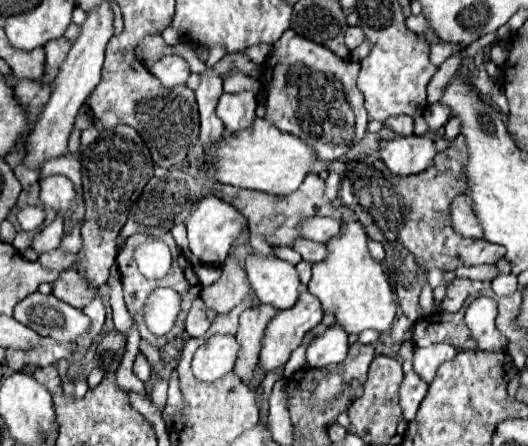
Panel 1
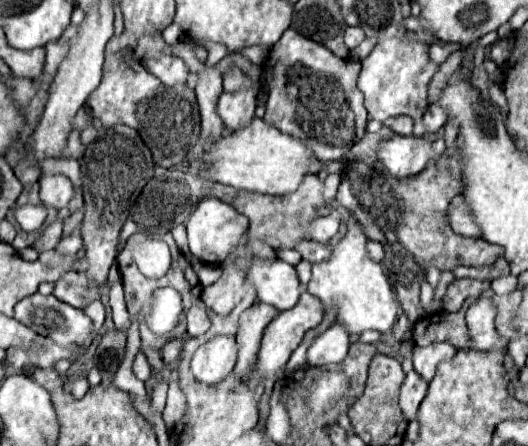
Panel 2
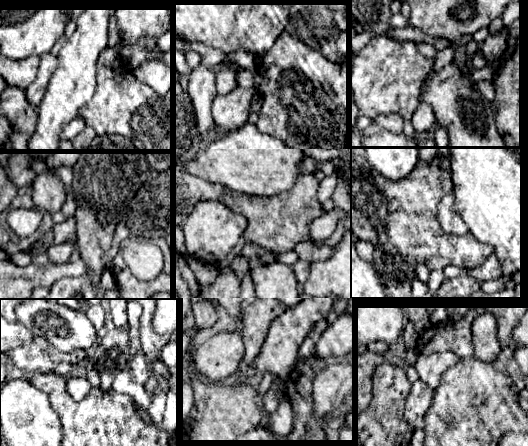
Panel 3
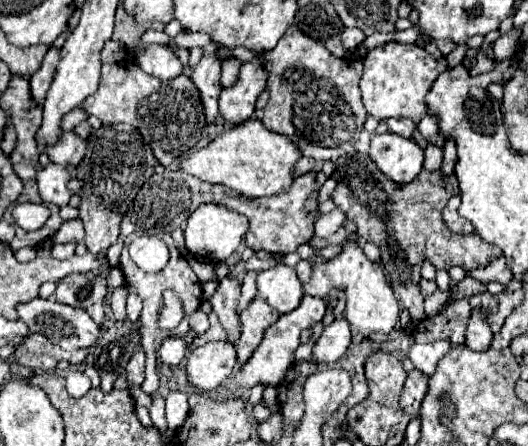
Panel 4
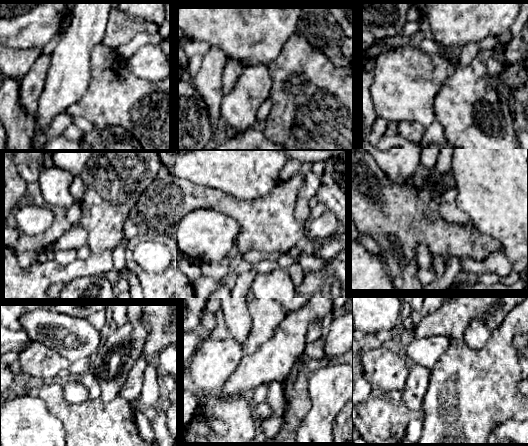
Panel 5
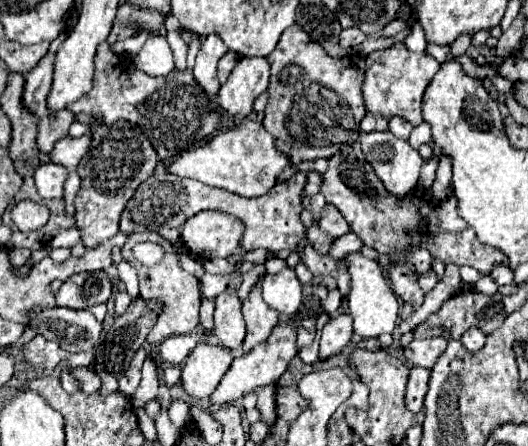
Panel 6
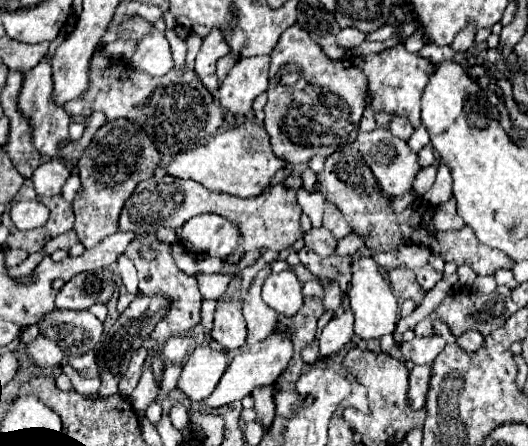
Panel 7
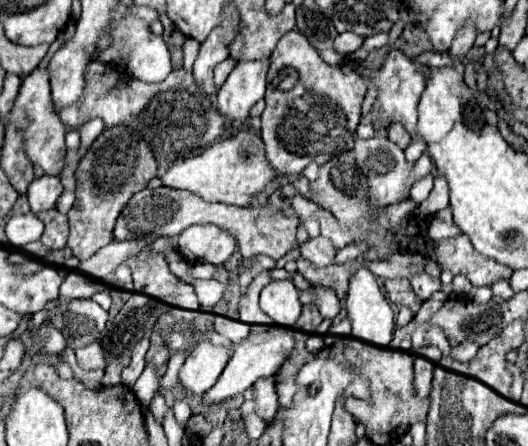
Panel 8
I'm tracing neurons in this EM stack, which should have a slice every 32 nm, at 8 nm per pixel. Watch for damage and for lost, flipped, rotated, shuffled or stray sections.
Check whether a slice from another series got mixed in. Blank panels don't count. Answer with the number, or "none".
none

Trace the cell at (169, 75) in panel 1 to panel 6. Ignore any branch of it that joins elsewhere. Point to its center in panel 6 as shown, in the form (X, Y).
(157, 59)

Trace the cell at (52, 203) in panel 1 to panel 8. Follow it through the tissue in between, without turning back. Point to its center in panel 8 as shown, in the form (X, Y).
(43, 194)

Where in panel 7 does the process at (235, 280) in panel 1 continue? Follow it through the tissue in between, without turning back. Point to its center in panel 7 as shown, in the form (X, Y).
(230, 330)

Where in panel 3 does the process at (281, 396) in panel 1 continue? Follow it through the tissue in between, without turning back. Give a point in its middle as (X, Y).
(282, 422)

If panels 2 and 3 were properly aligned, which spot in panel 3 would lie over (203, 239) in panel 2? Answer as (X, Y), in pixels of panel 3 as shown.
(201, 239)

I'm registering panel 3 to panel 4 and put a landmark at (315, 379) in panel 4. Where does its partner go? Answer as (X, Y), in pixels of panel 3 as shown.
(322, 373)

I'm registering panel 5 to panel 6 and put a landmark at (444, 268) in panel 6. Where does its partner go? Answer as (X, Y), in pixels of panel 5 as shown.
(442, 259)

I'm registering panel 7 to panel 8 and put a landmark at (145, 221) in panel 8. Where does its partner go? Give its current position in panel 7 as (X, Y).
(149, 211)

